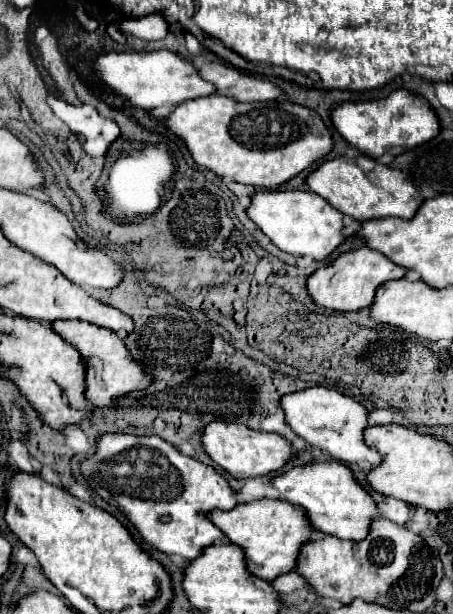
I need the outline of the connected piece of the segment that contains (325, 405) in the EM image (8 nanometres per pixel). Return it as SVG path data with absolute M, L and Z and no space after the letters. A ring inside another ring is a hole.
M308 387L308 389L296 391L296 393L282 395L280 407L284 409L284 417L286 417L286 423L290 425L290 429L298 437L302 437L310 447L324 449L336 461L344 461L344 463L368 461L368 463L376 465L380 461L380 455L376 451L372 451L370 447L366 447L364 439L362 439L362 431L364 431L364 427L368 427L368 421L366 421L368 411L352 397L346 397L346 395L326 389L326 387Z

